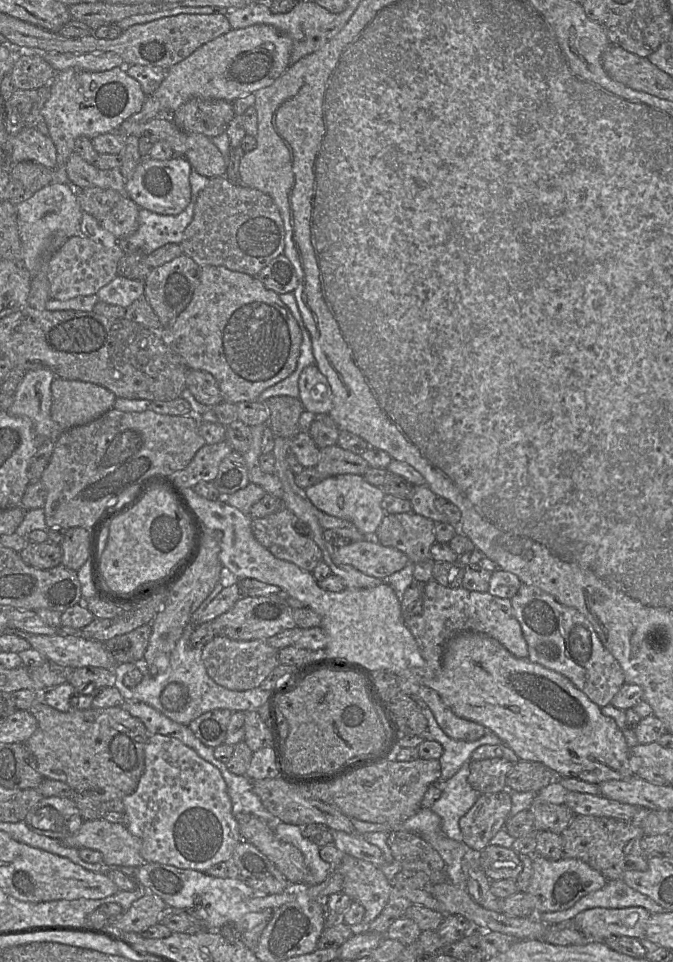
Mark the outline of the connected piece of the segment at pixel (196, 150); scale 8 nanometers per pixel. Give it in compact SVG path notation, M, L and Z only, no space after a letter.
M199 133L187 134L187 150L183 156L192 170L208 178L225 176L227 161L211 138Z

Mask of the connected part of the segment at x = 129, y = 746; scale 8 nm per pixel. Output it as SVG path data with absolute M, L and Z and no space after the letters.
M40 695L29 711L37 719L38 728L25 745L36 758L44 779L65 782L75 792L103 802L123 799L135 792L145 771L145 748L151 736L140 719L121 706L62 712L45 703Z

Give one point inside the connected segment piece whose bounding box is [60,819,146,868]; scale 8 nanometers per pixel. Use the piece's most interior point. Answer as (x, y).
(119, 847)

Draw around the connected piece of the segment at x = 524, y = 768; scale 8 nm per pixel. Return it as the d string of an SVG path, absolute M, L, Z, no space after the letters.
M519 760L507 776L507 790L517 792L539 792L547 787L555 773L540 762Z

